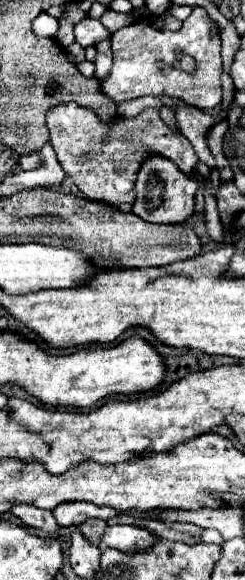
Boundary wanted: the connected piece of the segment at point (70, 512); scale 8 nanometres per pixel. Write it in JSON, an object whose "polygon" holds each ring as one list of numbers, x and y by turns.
{"polygon":[[77,502,77,504,59,504,53,510,55,520,61,526,79,526,89,518,99,518,99,520,109,520,119,516,121,512,111,508,111,506,93,506,93,504,85,504,85,502]]}

